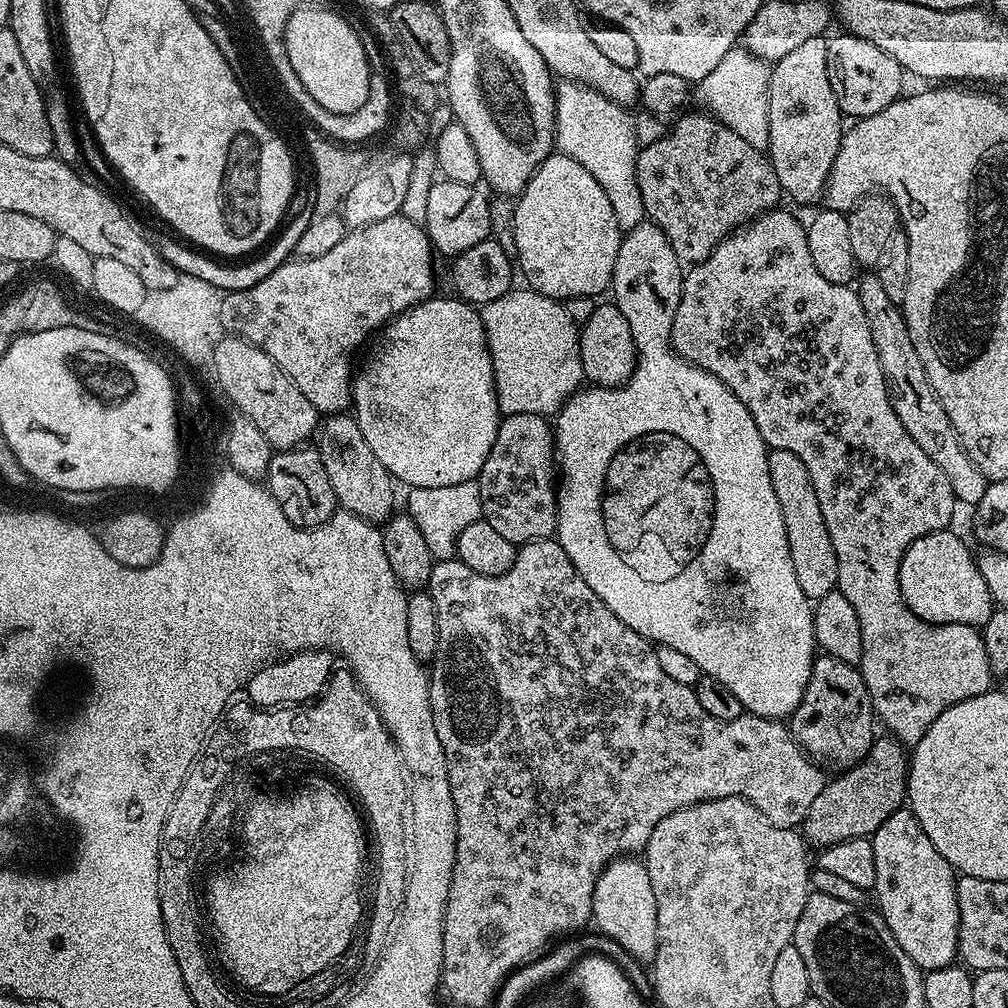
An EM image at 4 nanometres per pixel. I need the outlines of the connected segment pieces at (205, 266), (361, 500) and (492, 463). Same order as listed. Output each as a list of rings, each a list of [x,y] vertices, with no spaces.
[[[311,211],[308,212],[298,213],[292,220],[292,228],[286,229],[287,227],[285,227],[263,251],[253,255],[251,259],[249,259],[253,259],[249,264],[240,264],[244,262],[221,262],[219,259],[213,258],[211,255],[189,246],[187,243],[179,242],[180,244],[175,244],[172,240],[168,240],[165,244],[162,244],[162,251],[165,258],[167,258],[183,275],[192,275],[194,278],[202,278],[203,281],[210,282],[211,285],[220,287],[226,294],[237,292],[238,290],[246,290],[250,286],[262,282],[262,278],[269,276],[273,270],[278,266],[282,266],[285,260],[289,259],[289,257],[295,253],[296,247],[298,246],[298,238],[302,238],[302,234],[307,230],[309,222],[314,218],[313,213]]]
[[[331,413],[327,415],[321,423],[318,440],[320,436],[320,444],[318,443],[318,451],[322,458],[323,466],[326,474],[330,477],[330,484],[336,494],[337,503],[348,512],[354,512],[375,524],[387,521],[394,512],[394,487],[395,481],[386,470],[386,466],[375,457],[374,450],[366,443],[366,438],[362,435],[362,430],[358,426],[355,417],[347,413]]]
[[[538,414],[504,416],[478,483],[482,519],[490,522],[502,538],[523,546],[555,537],[557,485],[554,483],[553,425]]]

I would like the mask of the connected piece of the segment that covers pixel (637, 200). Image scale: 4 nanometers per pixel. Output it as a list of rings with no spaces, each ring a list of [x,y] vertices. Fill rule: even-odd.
[[[561,79],[555,85],[556,93],[556,146],[555,151],[578,161],[602,186],[606,198],[610,198],[610,206],[614,209],[614,218],[622,230],[627,230],[645,223],[644,207],[642,206],[642,190],[638,190],[636,177],[636,124],[625,105],[612,101],[610,98],[578,81]]]

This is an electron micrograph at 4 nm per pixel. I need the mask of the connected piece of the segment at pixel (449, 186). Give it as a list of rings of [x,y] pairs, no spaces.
[[[437,179],[430,190],[430,198],[426,198],[426,218],[422,221],[422,227],[439,255],[441,252],[449,258],[461,256],[470,250],[470,246],[478,246],[478,242],[491,237],[489,193],[474,184]]]

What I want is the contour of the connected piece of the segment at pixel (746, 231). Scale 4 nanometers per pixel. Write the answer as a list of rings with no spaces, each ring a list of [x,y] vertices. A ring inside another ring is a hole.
[[[773,210],[764,212],[755,220],[744,225],[743,228],[737,228],[731,236],[727,236],[724,241],[711,252],[700,264],[693,264],[684,272],[684,285],[680,291],[680,301],[678,302],[678,310],[674,314],[674,326],[672,327],[672,349],[676,351],[683,360],[688,360],[694,366],[706,369],[710,374],[714,374],[714,378],[718,378],[726,385],[732,393],[738,398],[738,402],[742,402],[742,406],[746,406],[746,410],[750,410],[750,418],[754,418],[754,426],[758,426],[758,434],[762,434],[765,444],[769,449],[777,448],[778,450],[791,450],[797,457],[802,458],[803,464],[806,466],[807,472],[810,474],[810,482],[814,482],[814,494],[818,494],[818,506],[822,506],[822,518],[826,521],[826,530],[830,530],[830,542],[834,542],[834,554],[838,558],[838,578],[836,579],[836,587],[845,598],[850,601],[850,606],[854,606],[854,610],[858,614],[858,626],[862,626],[862,658],[858,665],[862,678],[866,682],[866,690],[872,699],[872,711],[875,719],[880,720],[885,724],[887,731],[895,736],[904,746],[915,746],[922,738],[922,734],[926,734],[926,730],[934,722],[934,718],[938,718],[938,714],[942,714],[942,710],[946,710],[950,706],[954,706],[958,702],[966,702],[966,698],[974,698],[978,694],[986,694],[993,687],[994,673],[990,666],[990,658],[986,658],[986,646],[980,628],[971,628],[970,626],[962,626],[961,624],[931,624],[922,618],[918,618],[910,610],[910,606],[906,606],[906,602],[902,598],[902,590],[900,589],[900,567],[902,566],[902,558],[906,554],[906,550],[914,542],[918,542],[918,538],[922,538],[926,534],[934,534],[935,532],[945,531],[949,527],[948,524],[952,520],[952,515],[958,509],[958,501],[954,490],[950,490],[950,482],[946,479],[946,474],[942,474],[942,470],[938,470],[938,465],[924,453],[918,446],[918,442],[914,442],[914,438],[910,438],[910,434],[906,434],[906,426],[902,426],[902,422],[898,422],[898,414],[894,414],[894,406],[888,397],[888,387],[884,381],[882,374],[882,362],[878,362],[878,350],[874,346],[874,338],[870,334],[870,322],[866,322],[866,314],[862,310],[862,302],[860,301],[860,293],[855,287],[846,284],[835,284],[834,282],[826,282],[826,278],[822,278],[822,274],[818,274],[818,269],[814,266],[814,258],[810,258],[810,246],[808,245],[808,230],[803,223],[799,224],[794,217],[788,212],[780,212],[781,210]]]

